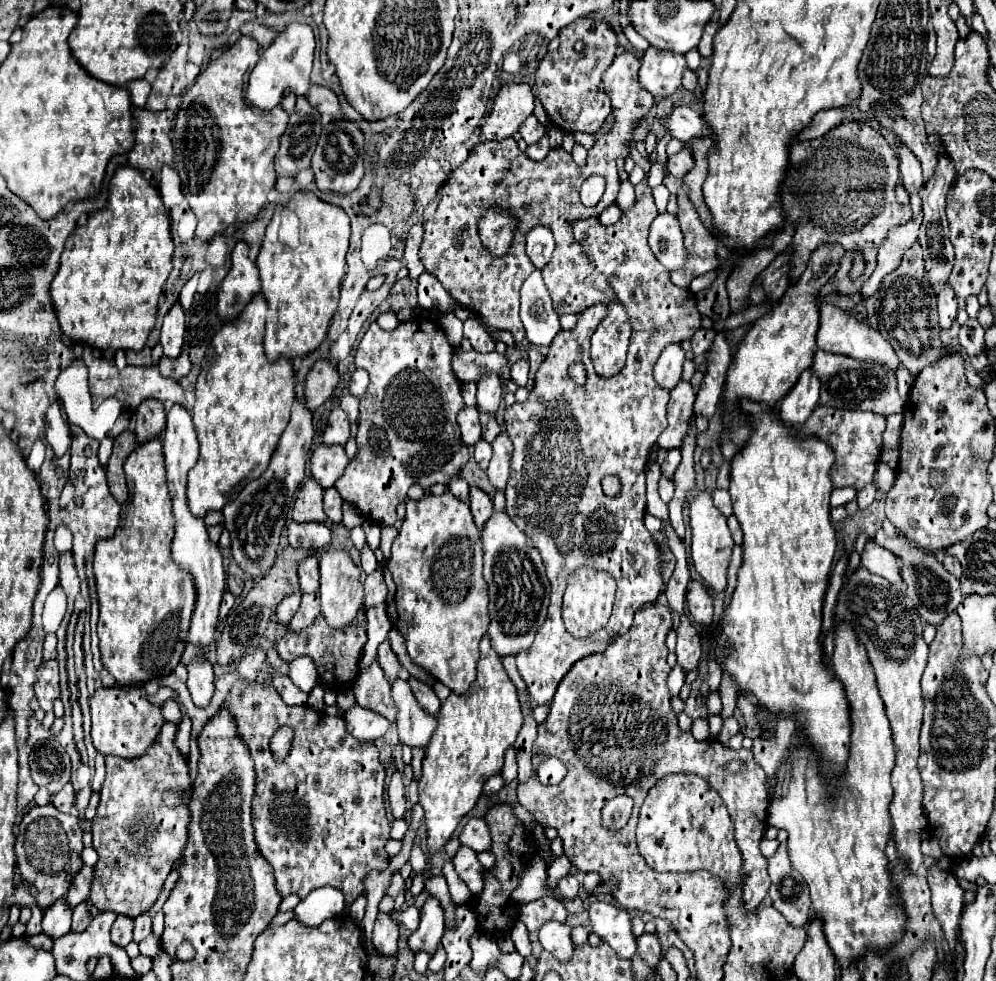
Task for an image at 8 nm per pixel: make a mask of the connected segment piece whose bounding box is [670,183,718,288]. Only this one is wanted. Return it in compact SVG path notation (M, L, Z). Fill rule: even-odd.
M684 183L676 191L678 197L678 223L684 231L686 239L686 265L680 269L670 271L673 284L681 288L688 288L696 275L702 275L716 269L716 239L706 231L700 217L696 215L694 205L690 205L688 189Z

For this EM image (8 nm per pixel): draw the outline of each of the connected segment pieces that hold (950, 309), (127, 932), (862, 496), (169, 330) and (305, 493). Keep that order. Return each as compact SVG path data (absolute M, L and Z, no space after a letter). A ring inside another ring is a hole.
M944 285L938 291L938 317L940 317L940 329L950 329L952 323L956 321L958 305L956 305L956 295L952 293L950 285Z
M118 917L112 925L112 943L118 947L126 947L132 941L134 921L130 917Z
M868 483L864 489L858 491L856 503L858 503L860 509L866 509L866 507L874 501L874 497L876 497L876 485L874 485L874 483Z
M176 303L168 311L168 315L164 317L160 345L164 349L164 357L168 357L168 359L176 359L182 351L182 345L184 345L184 311L182 311L180 303Z
M312 477L300 487L296 503L294 503L294 509L292 509L292 517L298 523L326 521L326 513L322 509L322 491L324 489Z

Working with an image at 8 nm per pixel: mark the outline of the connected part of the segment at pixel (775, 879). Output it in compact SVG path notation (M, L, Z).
M787 842L780 843L778 851L768 859L768 875L772 879L772 905L794 927L804 927L810 919L810 893L804 877L790 865Z

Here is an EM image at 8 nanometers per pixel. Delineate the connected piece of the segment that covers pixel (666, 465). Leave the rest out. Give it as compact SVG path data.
M670 449L668 455L666 455L666 459L664 459L664 463L662 463L662 473L668 475L668 477L672 477L674 471L676 471L676 467L678 467L678 463L680 463L680 457L682 457L680 449Z

